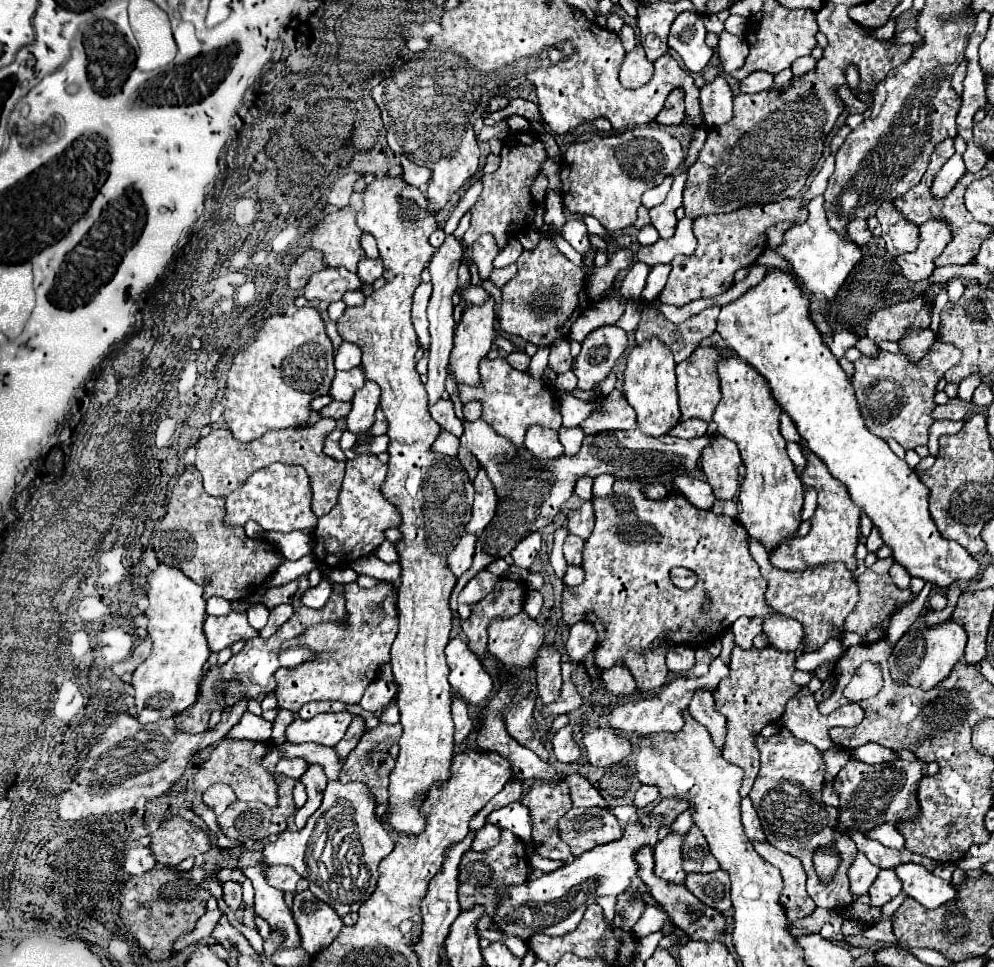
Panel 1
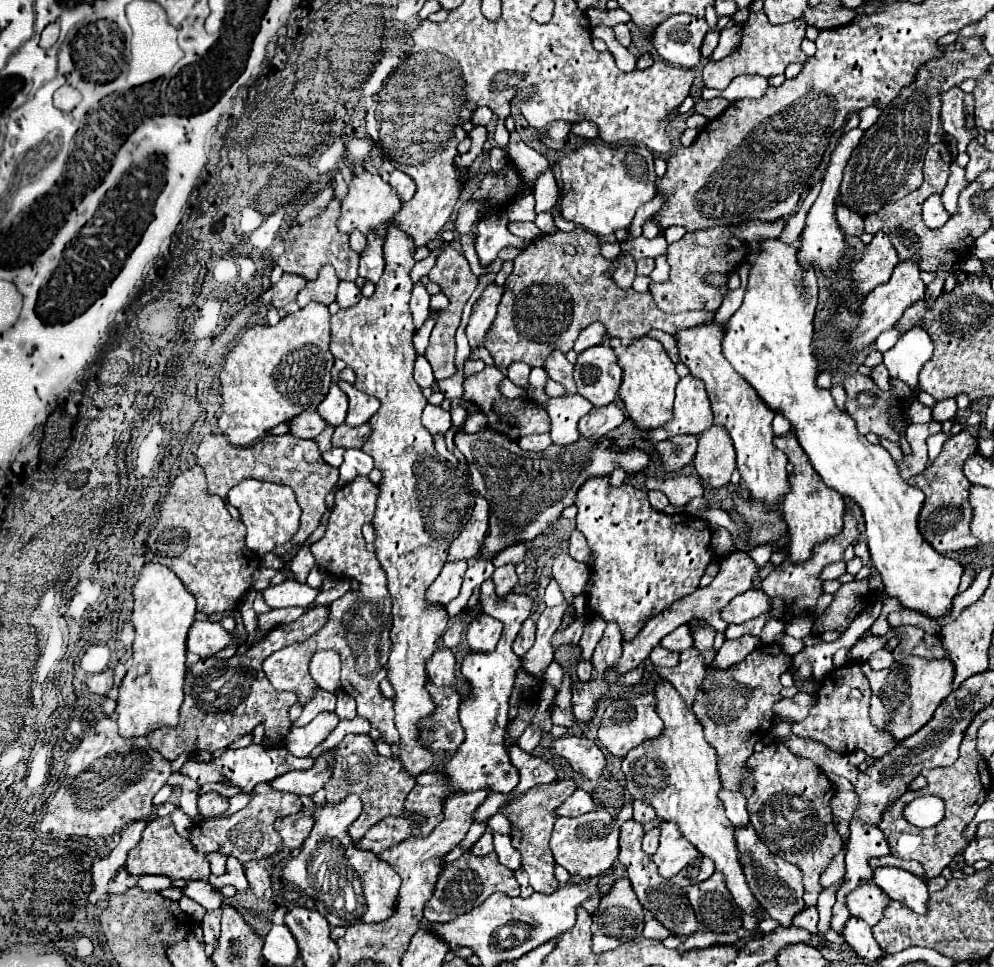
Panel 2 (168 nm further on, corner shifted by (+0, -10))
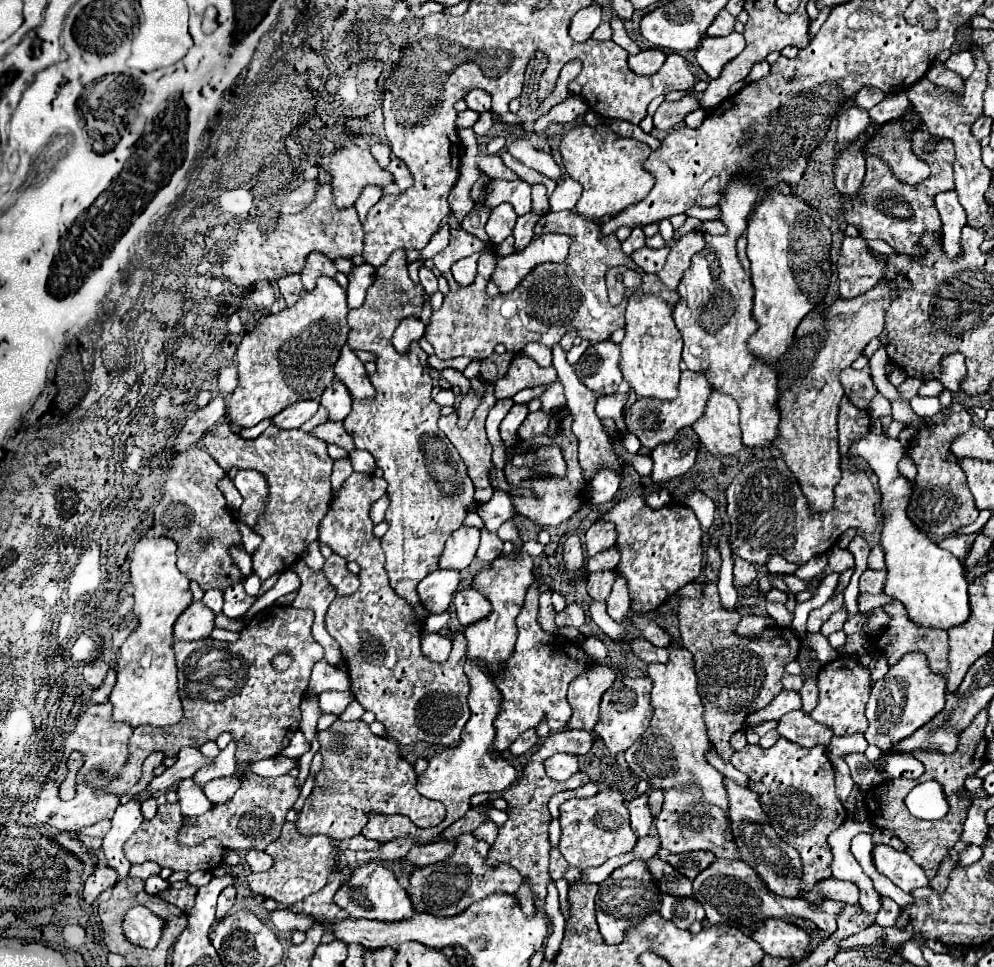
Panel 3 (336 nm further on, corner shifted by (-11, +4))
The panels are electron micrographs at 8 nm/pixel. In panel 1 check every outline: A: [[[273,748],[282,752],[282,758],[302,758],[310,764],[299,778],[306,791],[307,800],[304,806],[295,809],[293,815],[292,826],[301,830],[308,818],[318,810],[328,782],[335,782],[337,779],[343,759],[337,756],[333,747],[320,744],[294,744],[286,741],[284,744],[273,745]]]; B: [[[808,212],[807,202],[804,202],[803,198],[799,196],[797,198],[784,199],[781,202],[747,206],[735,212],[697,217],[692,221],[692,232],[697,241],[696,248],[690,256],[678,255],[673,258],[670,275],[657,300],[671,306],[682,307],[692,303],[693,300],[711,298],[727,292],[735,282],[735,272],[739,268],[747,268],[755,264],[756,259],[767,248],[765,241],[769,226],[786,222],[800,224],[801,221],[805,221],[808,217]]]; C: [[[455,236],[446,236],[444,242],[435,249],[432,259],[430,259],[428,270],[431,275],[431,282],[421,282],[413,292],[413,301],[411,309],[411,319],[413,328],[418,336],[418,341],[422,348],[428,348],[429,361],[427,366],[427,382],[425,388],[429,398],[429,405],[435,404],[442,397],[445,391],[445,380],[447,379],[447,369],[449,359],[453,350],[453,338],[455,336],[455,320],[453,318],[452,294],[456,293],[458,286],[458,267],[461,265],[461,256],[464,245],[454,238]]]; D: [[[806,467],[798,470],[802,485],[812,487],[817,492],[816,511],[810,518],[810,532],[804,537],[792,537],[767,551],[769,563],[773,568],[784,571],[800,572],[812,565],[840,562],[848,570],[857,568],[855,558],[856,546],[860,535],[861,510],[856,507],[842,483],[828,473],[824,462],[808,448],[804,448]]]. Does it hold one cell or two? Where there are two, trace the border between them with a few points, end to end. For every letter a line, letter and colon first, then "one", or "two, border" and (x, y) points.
A: two, border (310, 764), (318, 763), (323, 768), (328, 781)
B: one
C: two, border (431, 282), (432, 288), (426, 307), (428, 347)
D: one

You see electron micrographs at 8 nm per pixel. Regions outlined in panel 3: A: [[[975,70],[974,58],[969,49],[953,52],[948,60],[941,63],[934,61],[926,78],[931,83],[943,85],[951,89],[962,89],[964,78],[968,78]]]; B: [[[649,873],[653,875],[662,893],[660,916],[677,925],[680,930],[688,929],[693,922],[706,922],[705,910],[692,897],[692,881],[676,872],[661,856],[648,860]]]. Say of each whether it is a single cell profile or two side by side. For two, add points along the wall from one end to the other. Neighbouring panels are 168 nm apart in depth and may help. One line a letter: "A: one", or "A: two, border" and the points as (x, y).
A: two, border (943, 63), (945, 67), (958, 73), (963, 78)
B: two, border (663, 894), (668, 893), (691, 897)

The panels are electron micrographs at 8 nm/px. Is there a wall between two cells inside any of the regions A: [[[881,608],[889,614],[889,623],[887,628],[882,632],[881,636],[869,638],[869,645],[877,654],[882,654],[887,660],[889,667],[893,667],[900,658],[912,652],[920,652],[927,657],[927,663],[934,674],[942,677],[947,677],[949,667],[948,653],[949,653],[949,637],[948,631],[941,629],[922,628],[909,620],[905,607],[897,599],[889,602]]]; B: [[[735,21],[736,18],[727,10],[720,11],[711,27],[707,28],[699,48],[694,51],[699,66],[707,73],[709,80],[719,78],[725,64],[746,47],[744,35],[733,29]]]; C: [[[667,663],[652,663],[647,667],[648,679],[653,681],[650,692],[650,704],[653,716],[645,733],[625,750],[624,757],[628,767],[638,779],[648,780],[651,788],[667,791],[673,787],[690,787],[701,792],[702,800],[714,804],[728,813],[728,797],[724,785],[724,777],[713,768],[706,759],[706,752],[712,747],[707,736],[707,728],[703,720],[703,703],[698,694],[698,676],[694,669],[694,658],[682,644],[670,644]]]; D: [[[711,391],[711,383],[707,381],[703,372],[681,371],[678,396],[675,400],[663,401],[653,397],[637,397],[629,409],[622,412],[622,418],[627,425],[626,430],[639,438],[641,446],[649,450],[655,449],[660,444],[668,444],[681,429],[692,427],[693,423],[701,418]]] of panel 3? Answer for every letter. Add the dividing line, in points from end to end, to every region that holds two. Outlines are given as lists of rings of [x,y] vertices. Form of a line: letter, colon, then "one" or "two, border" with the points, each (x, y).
A: one
B: two, border (734, 31), (724, 35), (706, 35)
C: one
D: one

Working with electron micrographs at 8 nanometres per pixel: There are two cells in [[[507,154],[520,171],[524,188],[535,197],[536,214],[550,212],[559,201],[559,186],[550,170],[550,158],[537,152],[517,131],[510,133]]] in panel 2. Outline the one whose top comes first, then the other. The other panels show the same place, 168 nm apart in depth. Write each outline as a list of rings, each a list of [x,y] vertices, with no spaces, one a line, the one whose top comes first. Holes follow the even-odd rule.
[[[517,131],[510,133],[510,142],[506,147],[507,154],[520,171],[524,188],[531,191],[539,174],[550,169],[550,158],[537,152],[529,143],[521,138]]]
[[[549,169],[539,174],[531,192],[535,197],[536,214],[550,212],[559,201],[559,186],[553,172]]]

